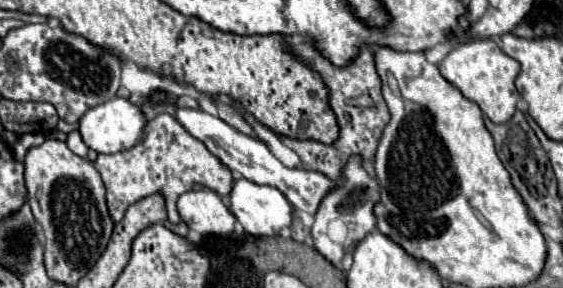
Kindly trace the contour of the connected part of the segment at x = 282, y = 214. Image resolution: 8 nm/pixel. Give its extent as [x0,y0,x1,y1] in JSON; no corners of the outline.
[230,178,292,236]

